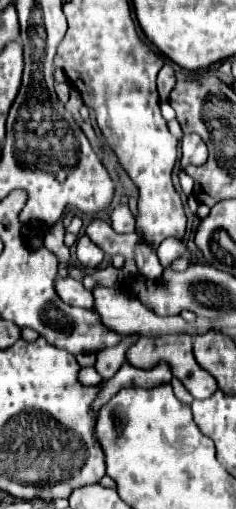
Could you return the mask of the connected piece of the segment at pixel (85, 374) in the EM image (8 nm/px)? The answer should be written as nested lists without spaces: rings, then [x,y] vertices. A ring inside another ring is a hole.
[[[86,367],[86,369],[80,369],[78,381],[82,381],[82,385],[98,385],[102,381],[102,377],[96,373],[94,367]]]

